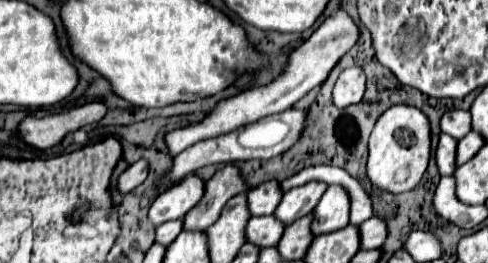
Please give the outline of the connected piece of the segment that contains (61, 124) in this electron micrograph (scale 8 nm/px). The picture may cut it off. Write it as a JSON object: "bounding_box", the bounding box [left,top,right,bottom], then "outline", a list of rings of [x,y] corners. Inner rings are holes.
{"bounding_box":[17,101,107,149],"outline":[[[93,101],[83,107],[71,109],[67,113],[47,115],[43,119],[25,117],[19,123],[17,131],[25,143],[29,143],[37,149],[49,149],[53,145],[59,145],[65,139],[65,135],[69,135],[85,125],[101,121],[105,117],[105,113],[107,113],[107,105],[101,101]]]}

